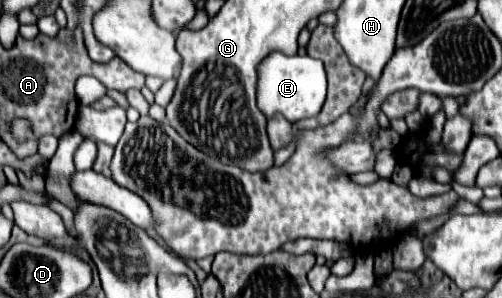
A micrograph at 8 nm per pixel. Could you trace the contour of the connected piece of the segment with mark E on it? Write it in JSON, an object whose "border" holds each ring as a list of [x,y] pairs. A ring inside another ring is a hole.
{"border":[[[272,51],[260,63],[258,81],[258,107],[266,117],[282,113],[290,123],[314,117],[320,113],[326,99],[326,71],[320,59],[310,55],[284,55],[282,51]]]}

